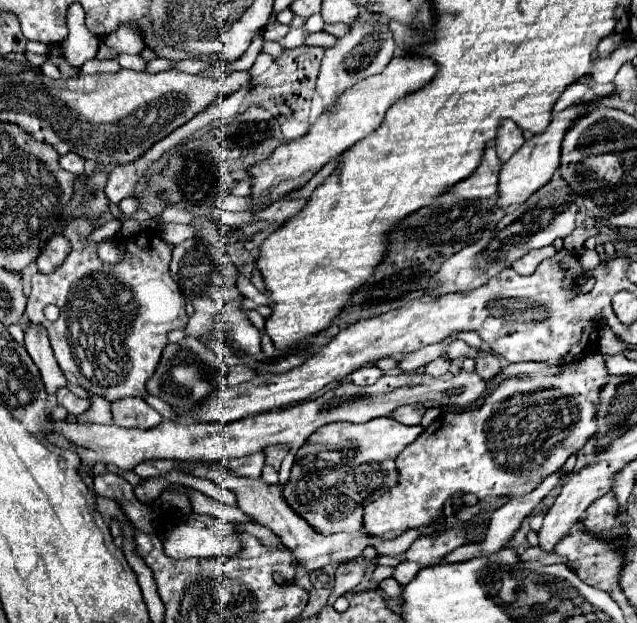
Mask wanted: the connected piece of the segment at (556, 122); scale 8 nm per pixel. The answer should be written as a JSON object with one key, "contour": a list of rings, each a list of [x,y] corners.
{"contour":[[[579,103],[557,113],[541,135],[533,135],[507,163],[503,163],[499,175],[499,207],[513,209],[525,203],[537,189],[541,189],[553,177],[553,173],[561,163],[561,139],[565,137],[565,131],[573,127],[573,119],[579,119],[579,115],[585,115],[585,111],[587,111],[587,103]]]}

